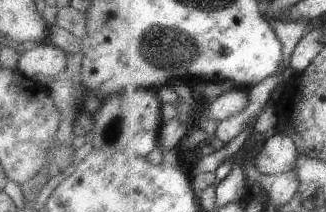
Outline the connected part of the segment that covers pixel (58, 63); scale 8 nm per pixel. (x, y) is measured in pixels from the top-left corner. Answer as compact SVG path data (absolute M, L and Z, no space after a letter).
M52 44L38 45L19 54L16 70L30 78L34 75L58 77L66 69L66 54Z

